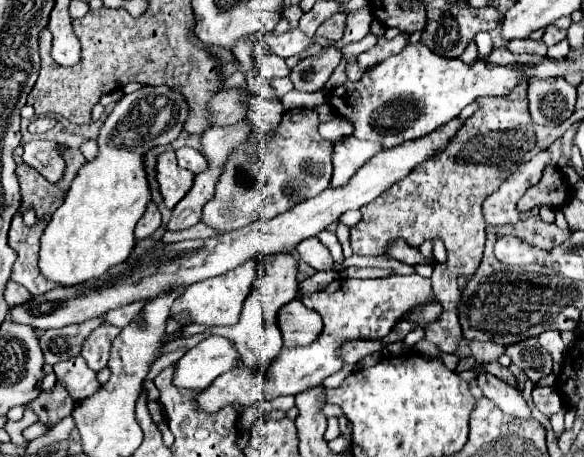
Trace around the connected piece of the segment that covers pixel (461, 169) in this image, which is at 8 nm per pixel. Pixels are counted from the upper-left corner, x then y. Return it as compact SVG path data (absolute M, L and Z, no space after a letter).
M525 82L515 86L509 96L489 96L479 98L479 102L481 108L465 122L445 152L425 160L405 180L363 206L363 218L351 228L353 254L361 256L385 254L387 244L393 238L405 238L409 246L421 246L423 240L433 236L439 236L445 242L448 259L435 265L430 278L443 312L425 328L425 338L447 354L455 354L463 338L457 318L457 304L461 298L457 278L461 274L473 274L483 256L485 218L481 214L481 204L523 162L549 148L567 130L547 130L531 120Z

